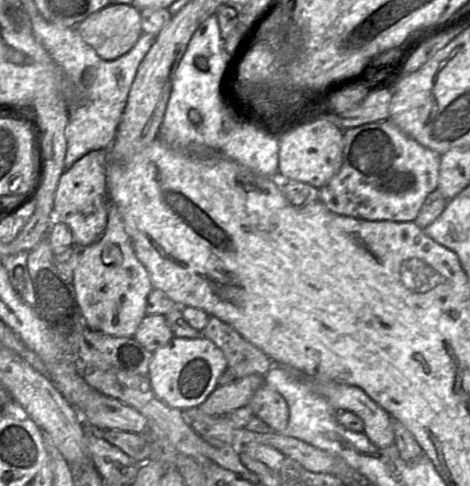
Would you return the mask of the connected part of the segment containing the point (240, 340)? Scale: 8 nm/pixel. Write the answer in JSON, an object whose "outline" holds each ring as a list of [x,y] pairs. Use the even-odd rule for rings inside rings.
{"outline":[[[215,316],[209,317],[201,335],[211,340],[224,353],[227,369],[233,372],[236,379],[251,374],[264,377],[274,366],[273,361],[265,353]]]}

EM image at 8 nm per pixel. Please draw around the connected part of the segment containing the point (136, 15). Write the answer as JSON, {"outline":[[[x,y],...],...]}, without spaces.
{"outline":[[[108,4],[74,28],[103,60],[127,53],[143,33],[140,11],[126,4]]]}

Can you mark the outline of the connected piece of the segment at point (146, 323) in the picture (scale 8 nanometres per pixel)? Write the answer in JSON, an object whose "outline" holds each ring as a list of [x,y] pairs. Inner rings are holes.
{"outline":[[[146,315],[133,337],[146,350],[154,353],[168,344],[173,336],[164,315]]]}

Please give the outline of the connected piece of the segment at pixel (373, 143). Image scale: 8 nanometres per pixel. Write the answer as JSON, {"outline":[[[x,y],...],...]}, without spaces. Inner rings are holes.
{"outline":[[[390,120],[343,130],[340,170],[319,189],[319,200],[332,212],[371,221],[414,221],[426,197],[438,188],[440,157]]]}

